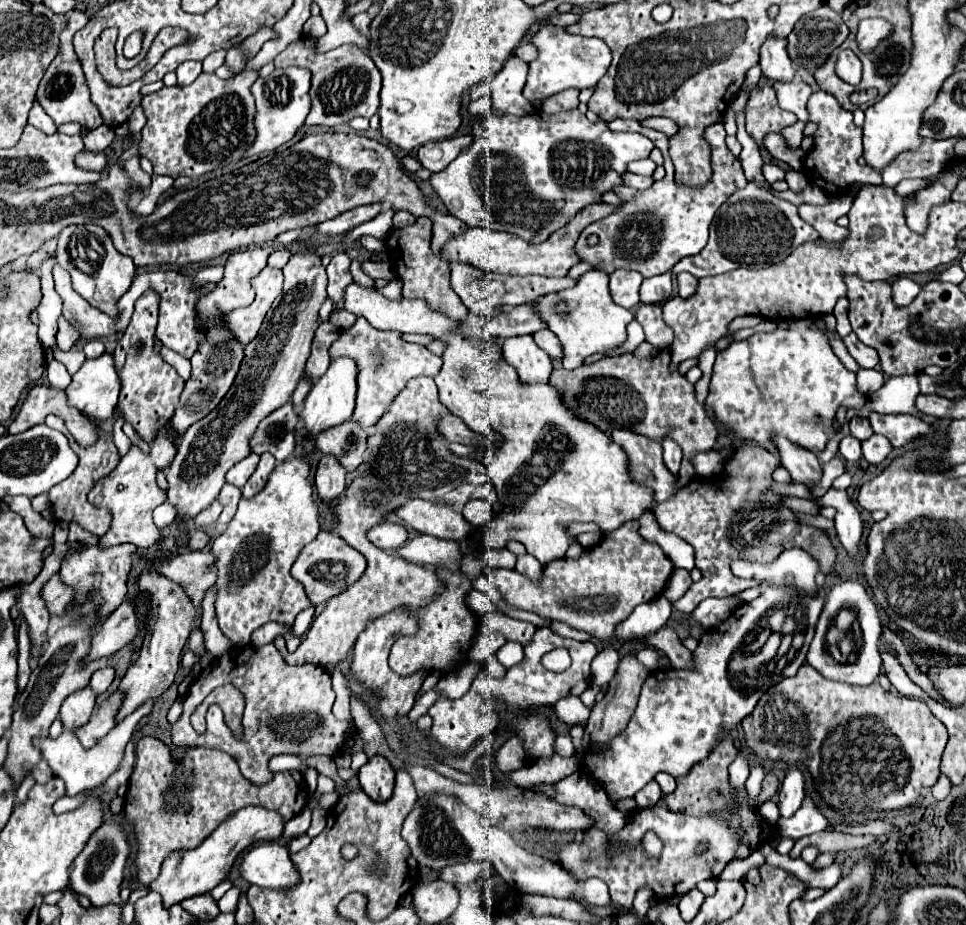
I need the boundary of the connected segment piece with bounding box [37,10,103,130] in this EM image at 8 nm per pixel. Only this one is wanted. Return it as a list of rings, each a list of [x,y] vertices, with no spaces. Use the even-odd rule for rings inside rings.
[[[73,10],[69,12],[69,24],[67,28],[61,32],[61,50],[57,54],[57,58],[51,62],[51,66],[47,68],[39,90],[37,90],[37,100],[39,104],[45,108],[45,112],[53,118],[55,124],[67,124],[67,122],[77,122],[79,126],[85,126],[89,130],[97,128],[103,124],[103,118],[99,114],[99,110],[93,106],[93,102],[89,100],[89,88],[85,84],[85,76],[81,70],[81,64],[73,52],[73,34],[85,26],[85,22],[89,20],[89,16],[85,12]]]

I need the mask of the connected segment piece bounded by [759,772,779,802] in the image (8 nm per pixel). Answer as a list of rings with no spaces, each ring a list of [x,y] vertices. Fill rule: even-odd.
[[[769,772],[769,774],[765,776],[765,780],[763,780],[763,790],[761,790],[759,802],[765,802],[767,798],[771,798],[771,796],[777,792],[777,786],[779,786],[779,782],[777,782],[777,776]]]

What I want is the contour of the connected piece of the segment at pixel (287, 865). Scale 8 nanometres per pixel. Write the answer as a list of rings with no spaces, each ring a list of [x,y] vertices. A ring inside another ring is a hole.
[[[265,842],[251,848],[239,868],[241,876],[255,886],[271,890],[291,890],[299,884],[299,872],[293,864],[287,846]]]

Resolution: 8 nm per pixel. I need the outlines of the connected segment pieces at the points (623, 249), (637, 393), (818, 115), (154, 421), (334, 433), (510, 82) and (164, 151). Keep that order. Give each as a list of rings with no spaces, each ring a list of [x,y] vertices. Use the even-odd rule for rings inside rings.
[[[723,122],[709,126],[707,142],[711,144],[711,162],[713,162],[713,178],[705,188],[687,188],[687,186],[673,186],[671,180],[653,182],[647,190],[635,190],[627,186],[611,188],[623,204],[615,206],[605,220],[597,220],[589,224],[575,248],[577,256],[583,262],[589,262],[593,268],[603,270],[607,274],[615,272],[617,268],[629,268],[641,272],[645,278],[663,274],[673,268],[683,256],[699,254],[709,236],[709,224],[717,212],[717,208],[737,190],[745,188],[747,178],[743,174],[741,160],[735,158],[729,148],[725,146],[725,128]],[[597,234],[599,242],[595,246],[587,246],[587,236]]]
[[[669,348],[651,360],[637,360],[633,354],[623,354],[583,364],[575,370],[553,370],[551,376],[553,388],[561,394],[561,402],[577,414],[577,418],[589,420],[589,424],[601,428],[601,432],[609,434],[613,428],[625,428],[649,436],[649,440],[657,440],[659,444],[665,436],[675,440],[683,450],[681,472],[677,474],[681,486],[697,478],[692,457],[713,449],[717,442],[717,428],[707,410],[697,404],[693,384],[679,372],[669,372]]]
[[[817,90],[811,94],[807,108],[809,108],[809,120],[819,124],[819,130],[815,132],[815,148],[805,156],[805,164],[803,164],[803,170],[809,176],[809,182],[829,194],[843,192],[853,184],[879,186],[881,174],[875,172],[873,168],[859,164],[863,146],[861,146],[861,130],[855,128],[853,124],[853,114],[843,110],[841,104],[829,92],[823,92],[823,90]]]
[[[147,292],[141,296],[135,304],[133,318],[123,334],[123,338],[117,342],[117,348],[113,352],[115,368],[121,380],[121,394],[117,412],[123,416],[123,422],[129,422],[133,430],[145,440],[153,440],[153,432],[165,424],[165,420],[171,420],[177,400],[185,388],[185,380],[163,360],[159,352],[155,352],[155,326],[157,326],[157,308],[159,298],[155,292]]]
[[[347,420],[341,426],[321,432],[315,438],[315,446],[323,454],[333,454],[345,468],[359,468],[365,456],[365,438],[365,430]]]
[[[511,56],[505,62],[503,70],[493,78],[491,98],[493,98],[493,110],[497,114],[527,116],[537,112],[535,106],[521,96],[527,72],[529,72],[529,64],[523,62],[519,56]]]
[[[243,70],[235,78],[229,78],[229,80],[221,80],[213,74],[203,72],[197,76],[193,84],[185,88],[163,86],[161,90],[147,94],[141,100],[141,108],[147,118],[147,124],[143,126],[139,154],[145,156],[153,164],[154,174],[171,176],[174,179],[180,176],[193,178],[241,160],[257,134],[255,124],[253,124],[255,108],[253,108],[253,96],[251,96],[251,86],[255,80],[257,80],[257,72],[249,72],[249,70]]]

